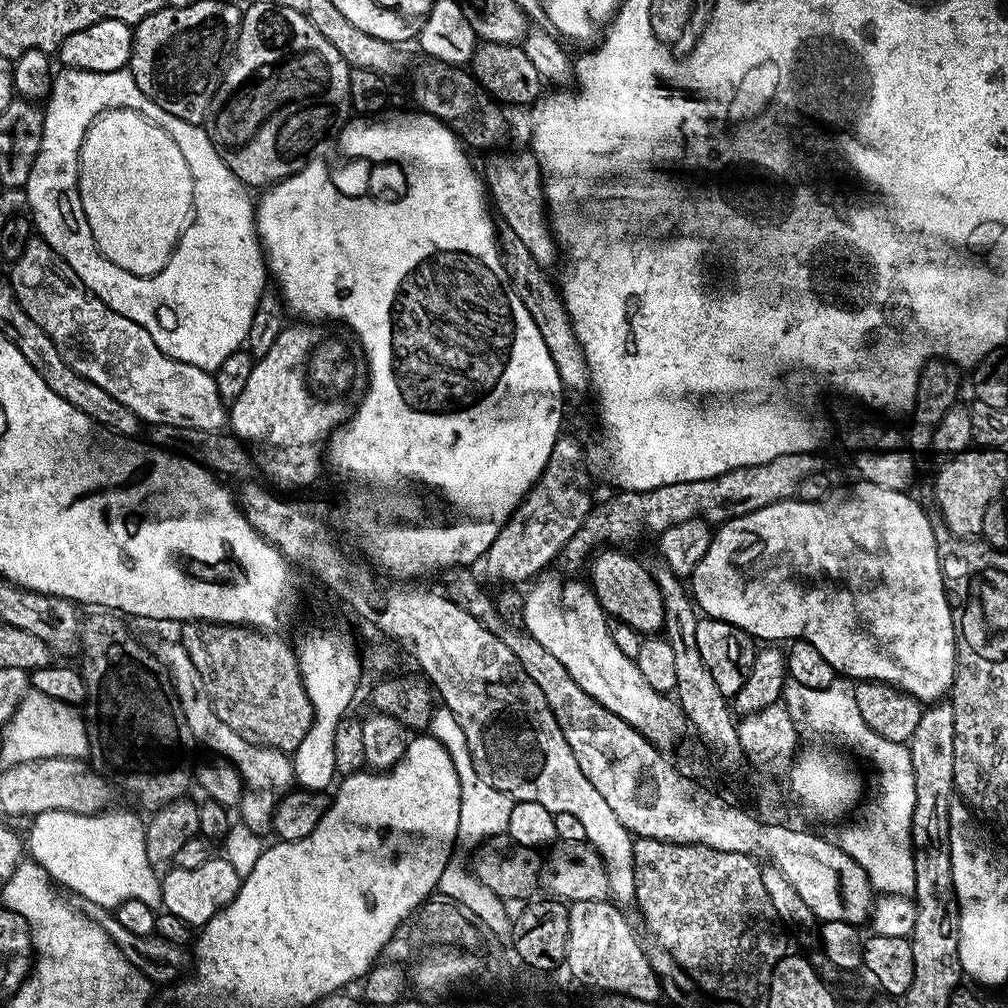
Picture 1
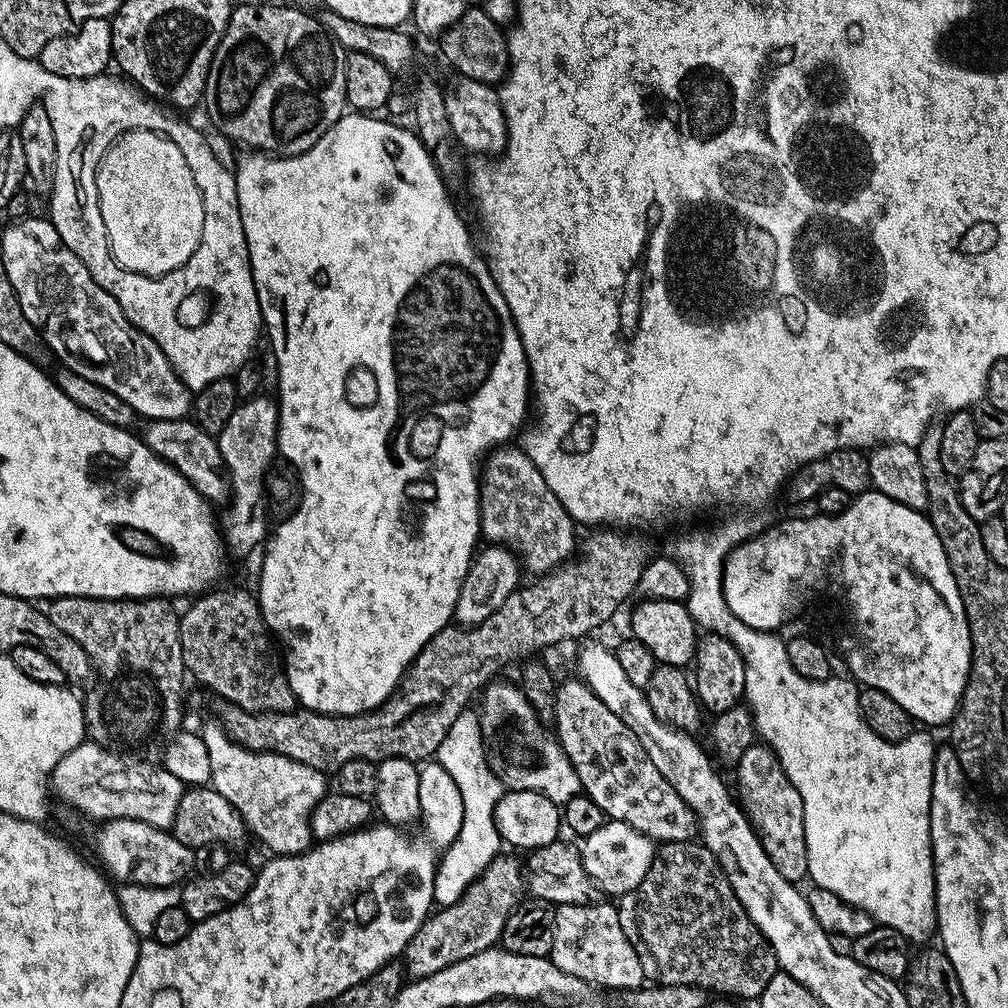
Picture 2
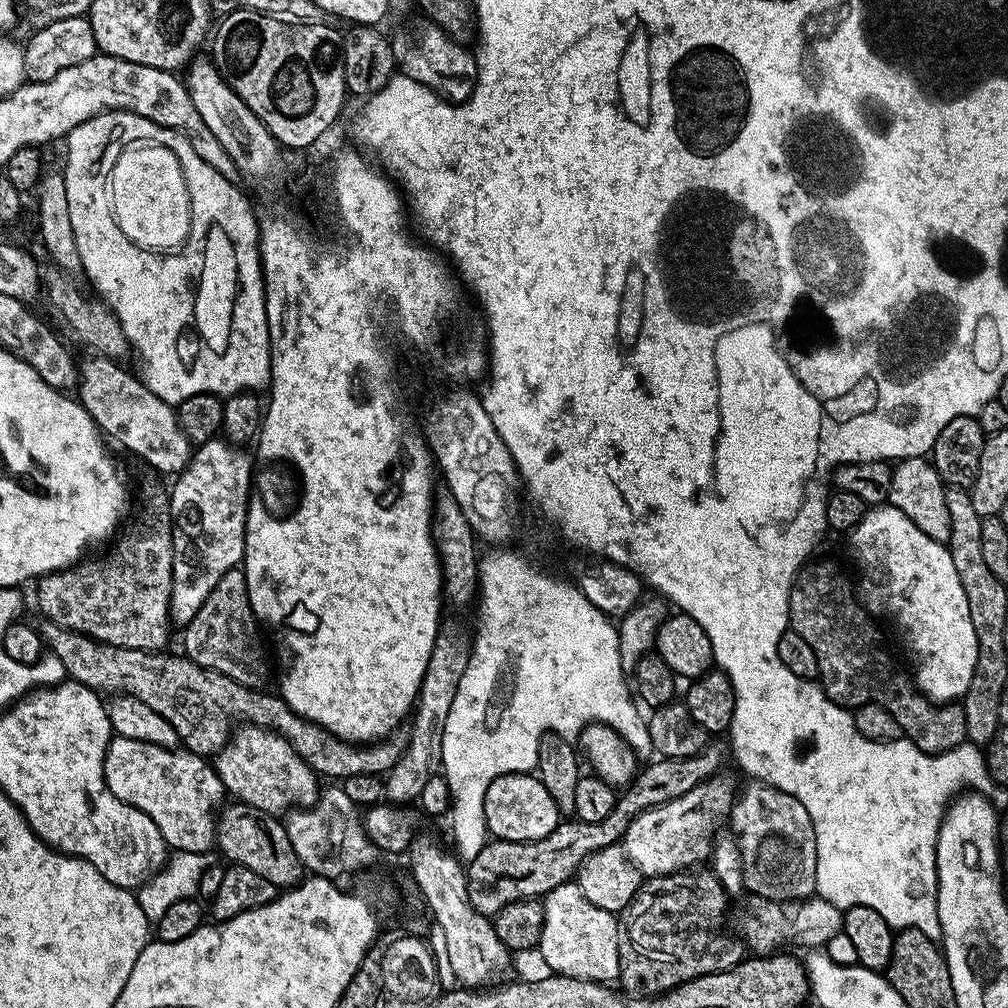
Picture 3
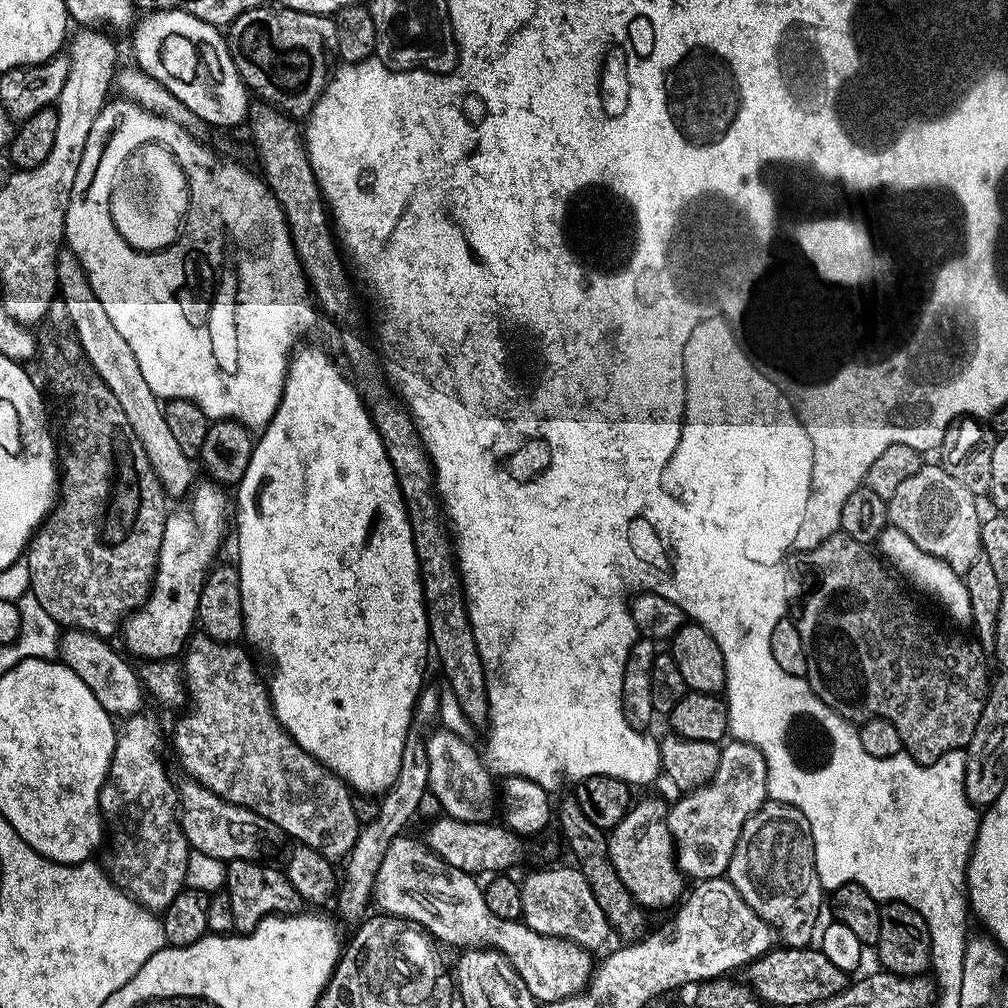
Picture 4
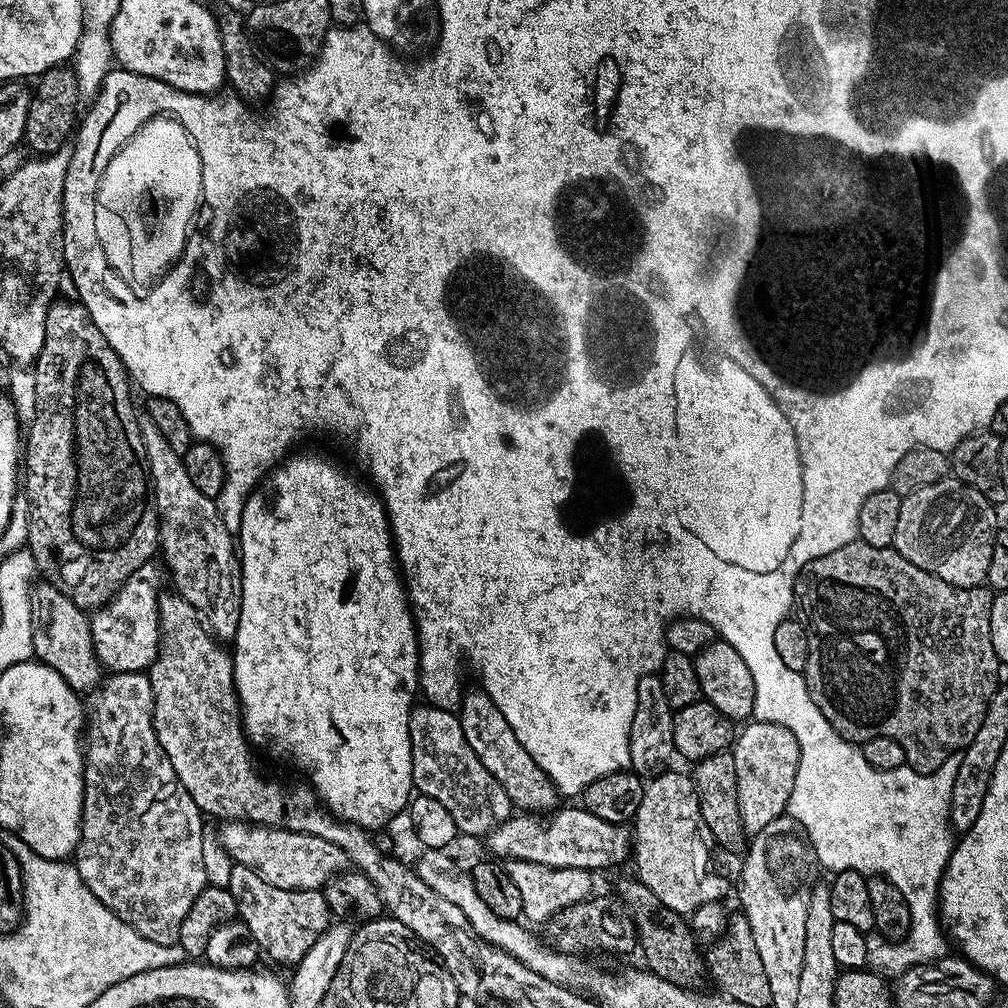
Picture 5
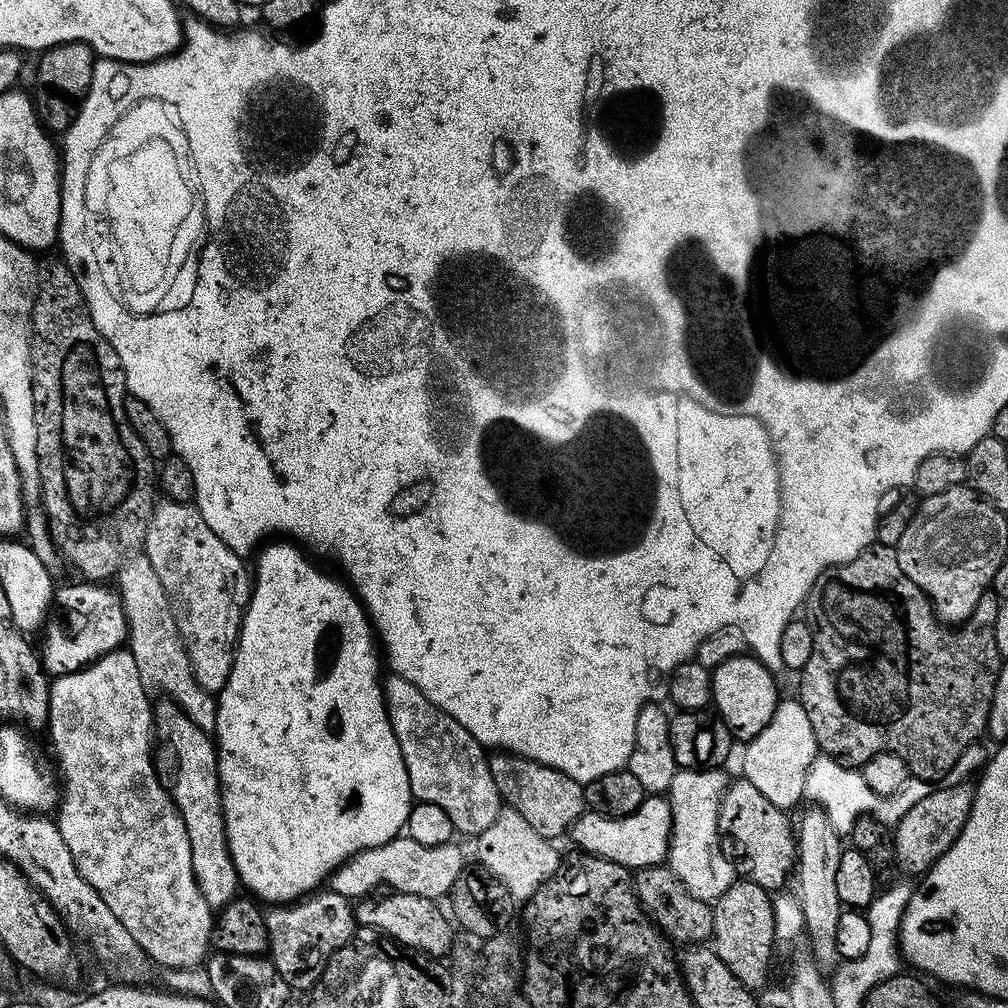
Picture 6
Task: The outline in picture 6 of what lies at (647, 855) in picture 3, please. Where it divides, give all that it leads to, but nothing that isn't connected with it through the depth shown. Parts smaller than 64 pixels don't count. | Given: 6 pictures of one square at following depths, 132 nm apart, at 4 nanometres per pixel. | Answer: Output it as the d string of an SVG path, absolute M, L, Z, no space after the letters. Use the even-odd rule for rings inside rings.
M781 699L774 710L774 718L762 730L762 734L747 741L744 752L743 779L748 780L774 806L792 810L799 800L805 799L804 787L810 766L816 761L818 749L814 738L814 726L806 718L806 710L799 699Z

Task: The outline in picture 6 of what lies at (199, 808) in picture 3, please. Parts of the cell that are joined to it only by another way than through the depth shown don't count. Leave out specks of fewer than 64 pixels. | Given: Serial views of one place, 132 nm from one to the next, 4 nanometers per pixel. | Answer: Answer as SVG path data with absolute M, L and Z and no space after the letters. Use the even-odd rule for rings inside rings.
M401 834L382 846L367 848L351 856L332 873L330 888L349 898L368 898L371 897L374 886L386 882L387 885L394 886L396 892L418 894L427 900L439 901L447 897L454 886L454 878L458 878L465 867L464 852L456 842L426 846L422 842L414 842L407 834Z

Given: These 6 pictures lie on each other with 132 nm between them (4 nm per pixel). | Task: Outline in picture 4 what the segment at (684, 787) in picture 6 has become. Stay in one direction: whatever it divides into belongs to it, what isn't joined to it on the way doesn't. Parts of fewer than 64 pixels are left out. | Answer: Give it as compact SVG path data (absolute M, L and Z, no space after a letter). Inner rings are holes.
M639 799L607 837L610 862L618 878L644 910L671 909L686 892L686 877L676 864L676 845L668 828L668 809L669 805L660 800Z

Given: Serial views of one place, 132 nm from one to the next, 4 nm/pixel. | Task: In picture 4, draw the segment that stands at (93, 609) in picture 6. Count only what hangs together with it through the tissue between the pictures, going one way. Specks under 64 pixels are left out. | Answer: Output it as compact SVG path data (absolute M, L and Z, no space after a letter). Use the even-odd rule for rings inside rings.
M197 483L191 489L187 497L188 504L181 508L173 507L169 511L166 530L162 530L162 546L156 560L152 590L148 593L147 600L131 613L122 625L125 646L134 655L141 656L141 661L179 657L197 627L200 591L217 559L215 556L220 552L224 531L227 528L229 531L230 528L229 493L227 496L224 493L227 491L217 483L205 483Z

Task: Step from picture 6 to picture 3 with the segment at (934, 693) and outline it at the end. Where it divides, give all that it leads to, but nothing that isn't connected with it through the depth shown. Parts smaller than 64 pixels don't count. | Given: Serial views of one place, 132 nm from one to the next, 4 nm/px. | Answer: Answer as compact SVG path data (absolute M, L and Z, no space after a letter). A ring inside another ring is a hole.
M820 560L817 564L811 564L797 575L792 590L788 593L788 622L791 631L797 632L810 646L810 650L814 650L814 658L818 658L818 683L828 698L849 710L855 710L864 704L877 704L890 710L890 714L894 714L894 719L898 721L898 726L902 726L904 736L913 740L923 752L949 752L965 743L968 735L963 707L956 702L933 706L910 679L909 673L907 676L892 665L887 650L880 645L877 621L858 599L857 589L853 581L852 584L848 581L847 574L832 560Z

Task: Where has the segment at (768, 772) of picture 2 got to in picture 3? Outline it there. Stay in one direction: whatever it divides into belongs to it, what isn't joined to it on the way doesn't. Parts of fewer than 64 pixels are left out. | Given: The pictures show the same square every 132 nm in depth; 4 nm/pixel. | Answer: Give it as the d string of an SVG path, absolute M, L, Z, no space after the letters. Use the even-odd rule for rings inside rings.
M748 782L748 785L743 785L742 791L737 795L736 802L732 806L732 811L730 813L730 821L732 820L732 828L731 831L734 833L734 839L737 844L740 845L740 857L742 858L742 870L744 871L744 887L750 893L753 892L753 897L762 899L762 900L770 900L773 902L783 902L786 900L806 900L809 896L813 895L816 890L816 835L814 834L814 822L810 818L810 814L806 814L806 806L802 806L802 802L798 802L798 798L794 798L790 794L786 794L782 790L778 790L774 786L770 786L769 784L762 784L759 782Z

